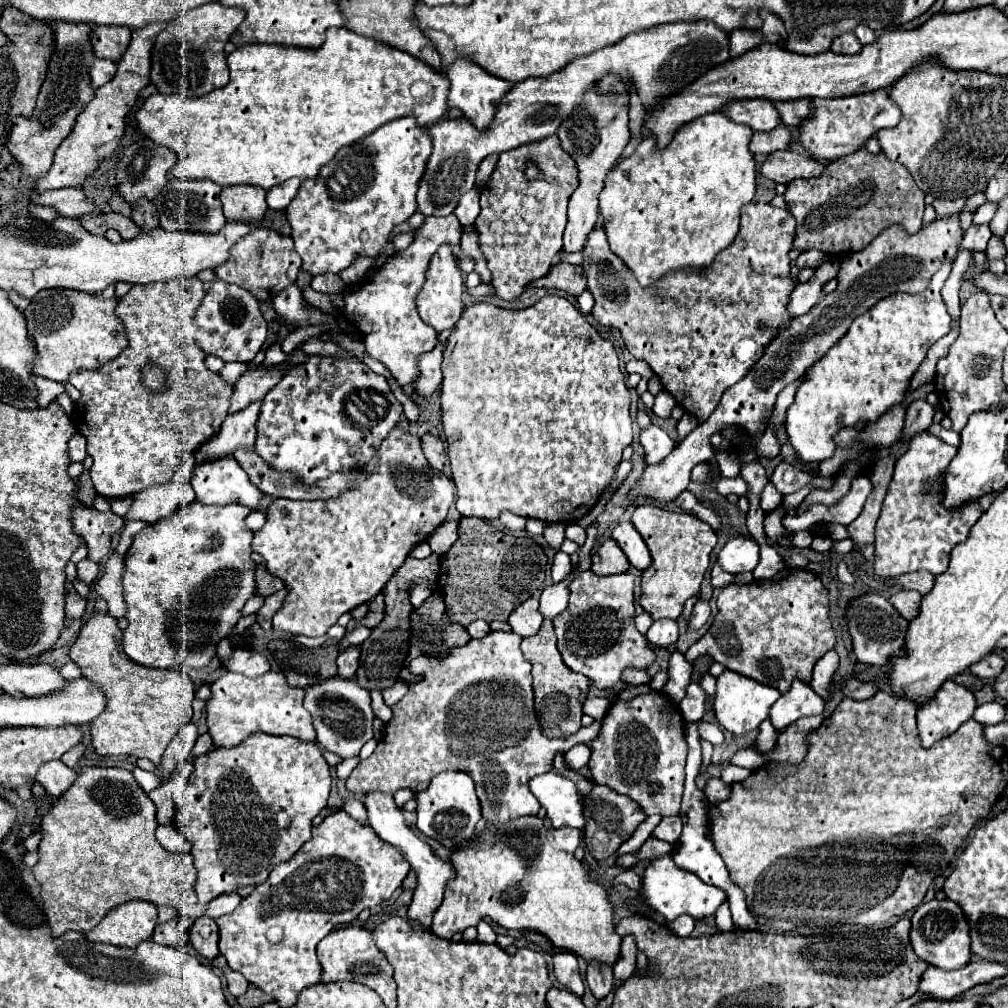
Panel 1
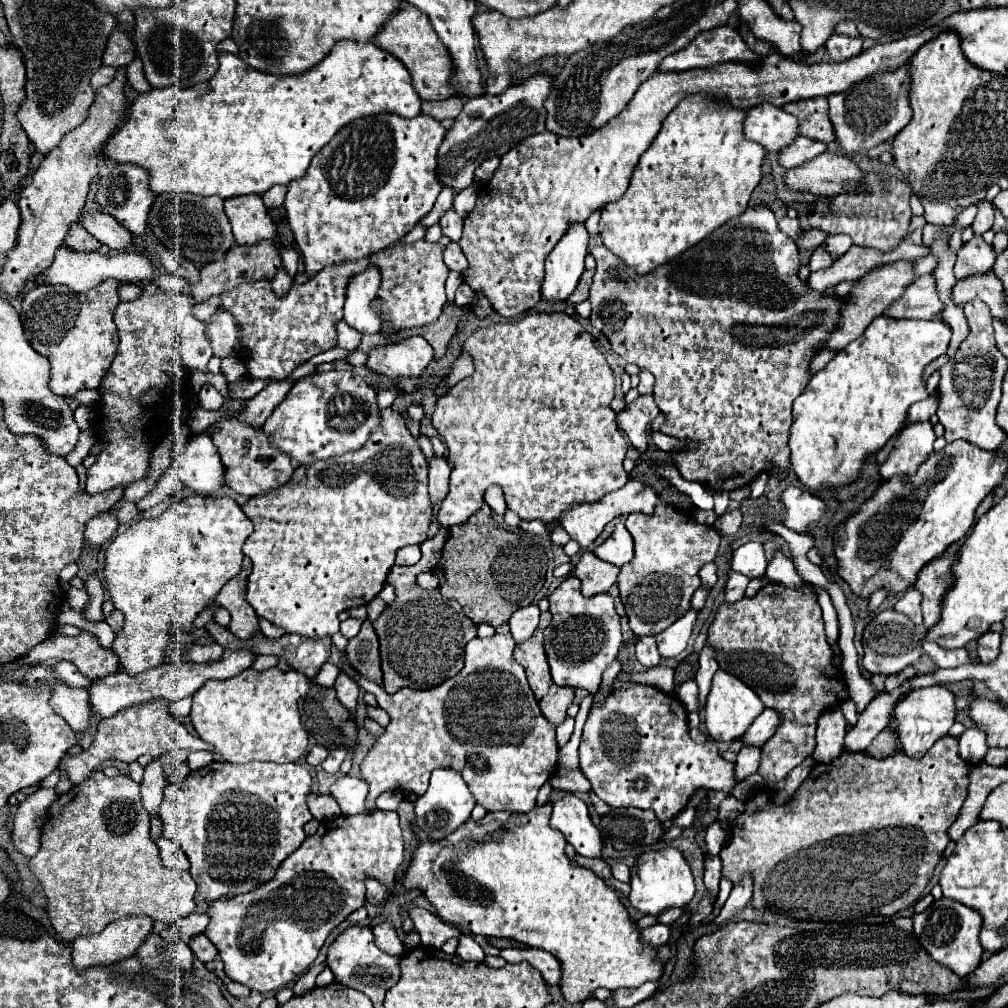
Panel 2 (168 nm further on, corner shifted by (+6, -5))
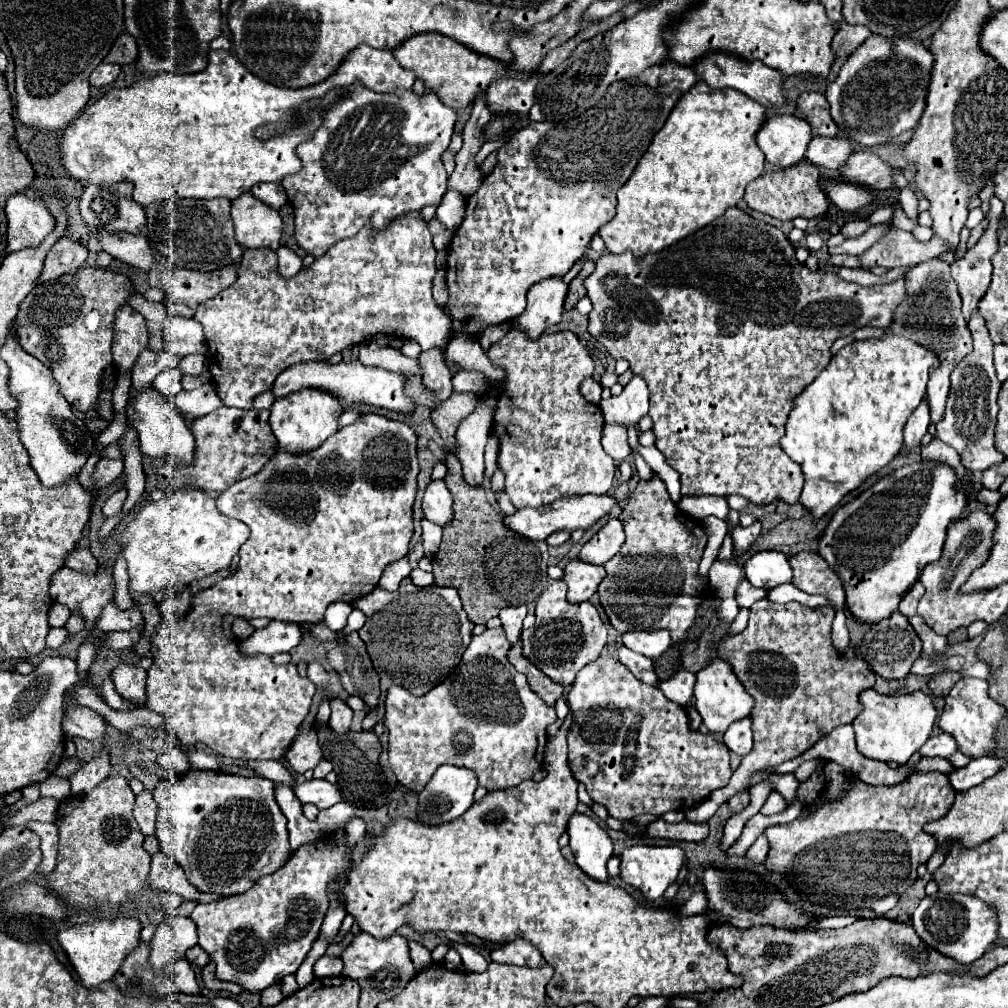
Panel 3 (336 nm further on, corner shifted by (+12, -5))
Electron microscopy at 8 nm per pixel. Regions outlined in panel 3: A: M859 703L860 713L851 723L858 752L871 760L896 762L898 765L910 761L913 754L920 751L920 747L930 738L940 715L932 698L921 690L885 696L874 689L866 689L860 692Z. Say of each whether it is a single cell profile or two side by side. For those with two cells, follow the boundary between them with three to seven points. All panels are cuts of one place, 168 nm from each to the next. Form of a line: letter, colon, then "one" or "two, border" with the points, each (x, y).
A: one

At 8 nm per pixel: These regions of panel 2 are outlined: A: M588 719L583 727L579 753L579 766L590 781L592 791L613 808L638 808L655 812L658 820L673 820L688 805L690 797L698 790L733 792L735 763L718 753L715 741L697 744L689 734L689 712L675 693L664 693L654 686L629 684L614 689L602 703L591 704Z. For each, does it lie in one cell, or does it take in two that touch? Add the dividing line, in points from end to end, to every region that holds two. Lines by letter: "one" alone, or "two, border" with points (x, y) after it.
A: one

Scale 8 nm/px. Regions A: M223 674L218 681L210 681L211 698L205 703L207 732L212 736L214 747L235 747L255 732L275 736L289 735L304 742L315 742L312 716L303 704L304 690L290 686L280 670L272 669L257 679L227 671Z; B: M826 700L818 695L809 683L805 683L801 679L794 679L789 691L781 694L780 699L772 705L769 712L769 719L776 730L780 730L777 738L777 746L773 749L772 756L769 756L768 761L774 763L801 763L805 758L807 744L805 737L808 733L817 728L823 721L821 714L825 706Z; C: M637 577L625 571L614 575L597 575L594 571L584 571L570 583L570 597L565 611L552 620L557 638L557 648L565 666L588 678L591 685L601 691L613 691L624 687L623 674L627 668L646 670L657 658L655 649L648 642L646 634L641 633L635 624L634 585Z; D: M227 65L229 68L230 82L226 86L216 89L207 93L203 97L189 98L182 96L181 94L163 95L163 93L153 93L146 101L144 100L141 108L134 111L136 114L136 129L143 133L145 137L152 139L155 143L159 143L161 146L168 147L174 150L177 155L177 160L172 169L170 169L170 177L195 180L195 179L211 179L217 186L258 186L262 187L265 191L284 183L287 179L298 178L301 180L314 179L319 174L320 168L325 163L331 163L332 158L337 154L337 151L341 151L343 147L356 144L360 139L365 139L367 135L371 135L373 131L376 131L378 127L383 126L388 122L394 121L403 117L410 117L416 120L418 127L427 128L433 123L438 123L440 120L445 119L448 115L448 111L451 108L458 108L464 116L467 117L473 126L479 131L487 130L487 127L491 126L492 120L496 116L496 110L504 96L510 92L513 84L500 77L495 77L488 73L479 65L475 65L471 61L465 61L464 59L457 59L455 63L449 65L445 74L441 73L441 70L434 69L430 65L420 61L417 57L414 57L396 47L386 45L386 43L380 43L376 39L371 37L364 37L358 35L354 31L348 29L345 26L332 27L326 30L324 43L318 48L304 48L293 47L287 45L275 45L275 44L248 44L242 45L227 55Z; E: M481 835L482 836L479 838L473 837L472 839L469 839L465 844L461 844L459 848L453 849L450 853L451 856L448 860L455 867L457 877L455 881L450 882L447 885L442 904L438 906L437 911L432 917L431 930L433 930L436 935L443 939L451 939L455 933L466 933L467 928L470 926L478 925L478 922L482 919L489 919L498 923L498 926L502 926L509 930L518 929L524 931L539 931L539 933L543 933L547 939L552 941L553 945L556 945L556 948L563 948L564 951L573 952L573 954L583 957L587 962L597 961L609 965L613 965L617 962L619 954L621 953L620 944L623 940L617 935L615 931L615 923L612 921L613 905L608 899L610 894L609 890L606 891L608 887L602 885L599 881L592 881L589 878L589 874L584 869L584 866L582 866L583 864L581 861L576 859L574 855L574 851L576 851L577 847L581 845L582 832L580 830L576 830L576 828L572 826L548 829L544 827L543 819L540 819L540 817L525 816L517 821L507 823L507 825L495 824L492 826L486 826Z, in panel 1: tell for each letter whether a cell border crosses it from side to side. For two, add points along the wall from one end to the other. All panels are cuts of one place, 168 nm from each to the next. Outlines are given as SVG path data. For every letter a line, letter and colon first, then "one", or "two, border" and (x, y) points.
A: one
B: two, border (820, 716), (810, 715), (797, 718), (780, 730)
C: one
D: two, border (445, 74), (448, 79), (447, 104), (450, 108)
E: one

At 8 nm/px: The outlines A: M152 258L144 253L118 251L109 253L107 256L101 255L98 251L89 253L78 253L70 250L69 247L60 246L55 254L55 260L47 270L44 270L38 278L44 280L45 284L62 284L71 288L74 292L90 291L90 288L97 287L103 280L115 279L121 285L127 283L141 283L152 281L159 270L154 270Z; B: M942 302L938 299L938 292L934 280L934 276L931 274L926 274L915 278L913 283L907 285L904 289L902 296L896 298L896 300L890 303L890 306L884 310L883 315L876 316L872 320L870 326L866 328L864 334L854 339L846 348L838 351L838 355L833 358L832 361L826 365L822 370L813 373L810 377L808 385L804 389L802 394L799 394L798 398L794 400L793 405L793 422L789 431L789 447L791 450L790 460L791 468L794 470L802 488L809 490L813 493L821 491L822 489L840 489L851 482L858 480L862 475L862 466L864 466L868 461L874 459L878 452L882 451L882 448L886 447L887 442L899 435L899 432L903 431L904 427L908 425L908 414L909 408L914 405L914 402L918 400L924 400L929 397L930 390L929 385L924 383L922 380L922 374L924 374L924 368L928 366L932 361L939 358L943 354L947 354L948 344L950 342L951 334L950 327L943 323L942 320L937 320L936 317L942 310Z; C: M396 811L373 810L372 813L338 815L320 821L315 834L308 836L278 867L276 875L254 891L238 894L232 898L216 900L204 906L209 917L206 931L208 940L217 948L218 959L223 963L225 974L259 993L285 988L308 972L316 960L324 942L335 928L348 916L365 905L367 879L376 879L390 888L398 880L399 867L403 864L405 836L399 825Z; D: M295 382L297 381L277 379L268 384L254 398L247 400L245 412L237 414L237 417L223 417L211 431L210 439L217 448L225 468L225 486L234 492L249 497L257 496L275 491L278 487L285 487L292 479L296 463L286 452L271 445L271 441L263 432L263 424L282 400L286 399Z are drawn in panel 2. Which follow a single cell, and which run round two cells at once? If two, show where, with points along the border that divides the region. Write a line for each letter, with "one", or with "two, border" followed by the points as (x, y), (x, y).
A: one
B: two, border (883, 315), (895, 318), (935, 319)
C: one
D: two, border (237, 417), (254, 426), (262, 427)

